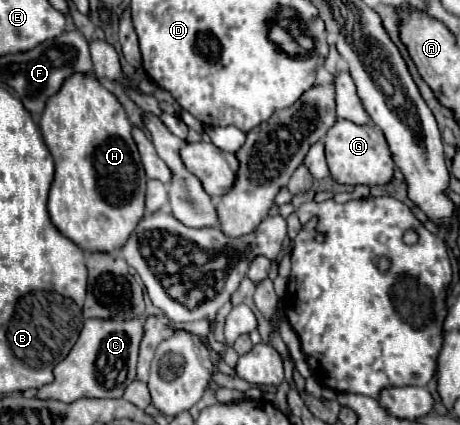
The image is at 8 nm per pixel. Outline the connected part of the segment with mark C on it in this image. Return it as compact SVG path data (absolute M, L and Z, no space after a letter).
M85 320L73 350L53 368L55 380L37 390L43 400L75 402L79 398L121 398L125 388L135 380L137 350L143 338L143 324L131 322L99 322Z

